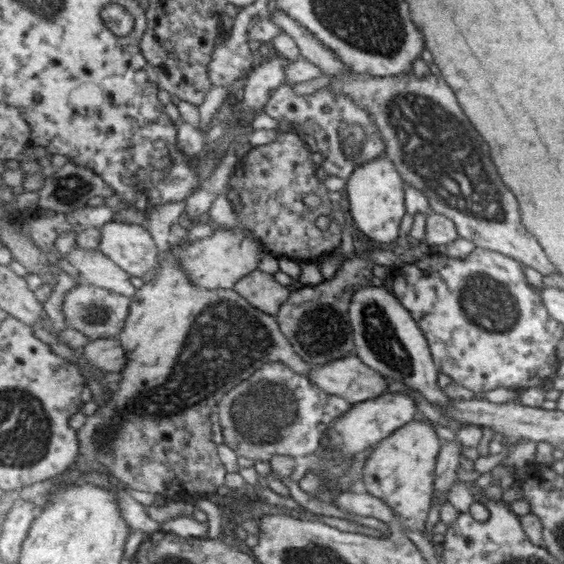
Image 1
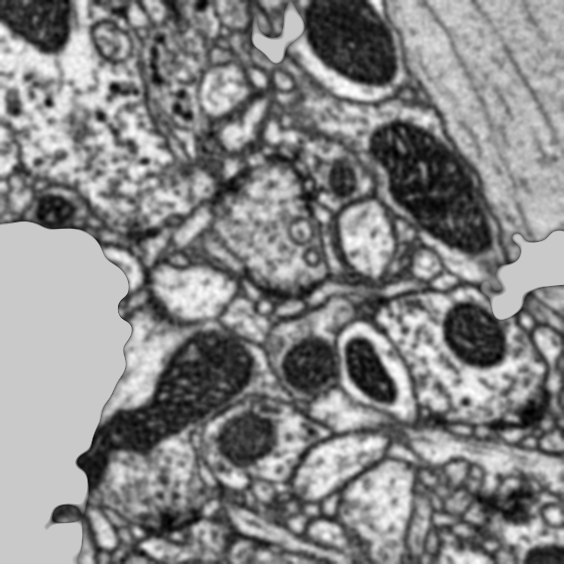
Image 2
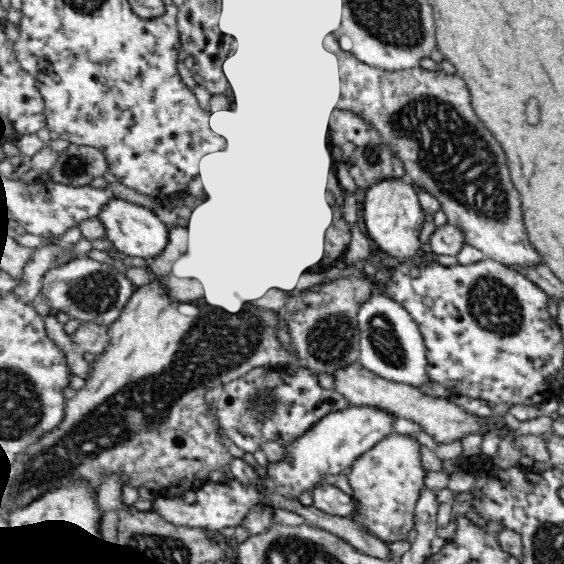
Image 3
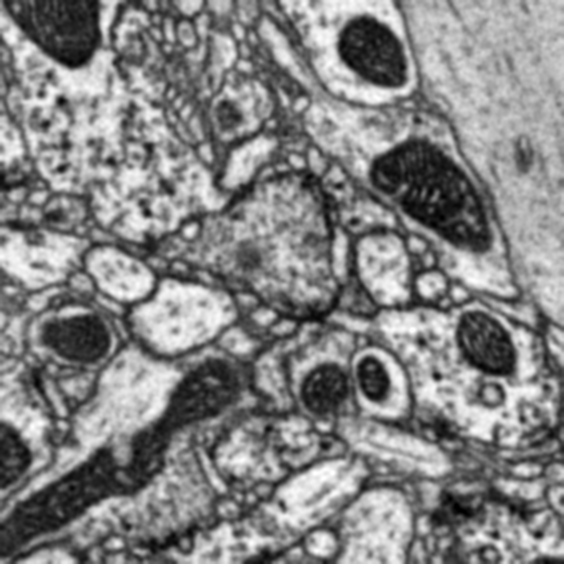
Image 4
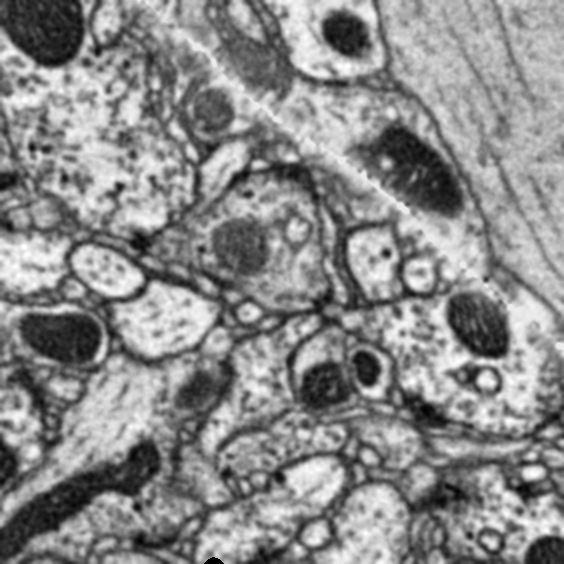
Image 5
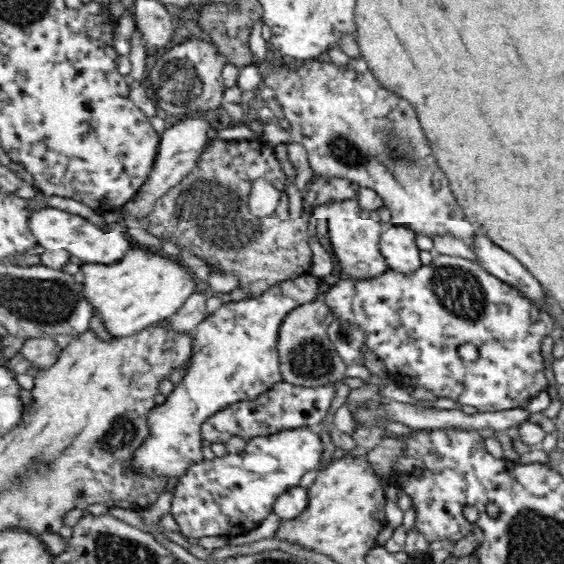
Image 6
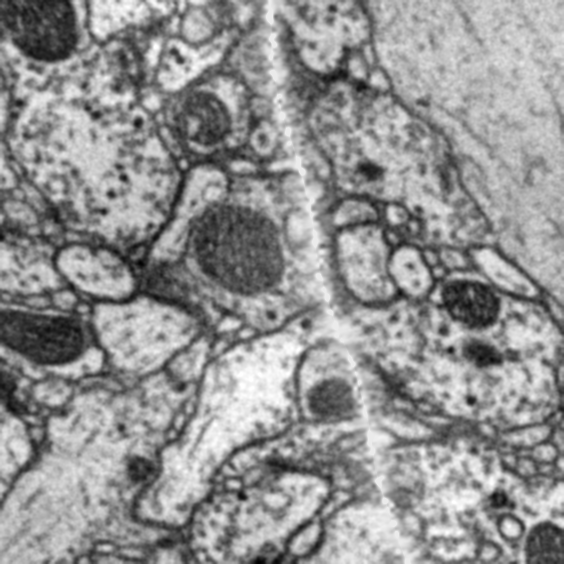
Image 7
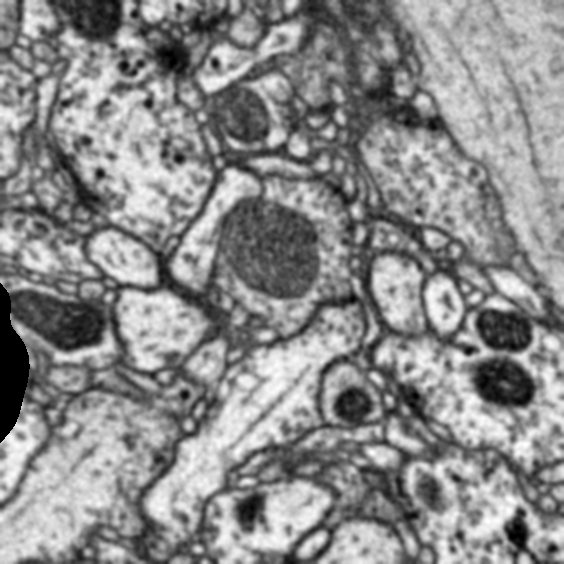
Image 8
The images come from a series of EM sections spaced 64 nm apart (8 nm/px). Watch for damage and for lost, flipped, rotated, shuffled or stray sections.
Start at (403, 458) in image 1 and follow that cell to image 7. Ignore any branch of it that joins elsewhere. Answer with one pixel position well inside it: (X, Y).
(360, 557)

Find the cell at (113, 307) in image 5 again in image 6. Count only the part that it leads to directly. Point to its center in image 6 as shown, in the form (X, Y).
(144, 289)

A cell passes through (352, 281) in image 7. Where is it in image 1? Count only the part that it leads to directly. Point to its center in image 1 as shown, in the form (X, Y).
(376, 193)

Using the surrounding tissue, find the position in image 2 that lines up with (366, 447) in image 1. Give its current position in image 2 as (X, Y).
(347, 477)

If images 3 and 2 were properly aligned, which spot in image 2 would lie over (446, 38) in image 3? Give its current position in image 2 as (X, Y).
(413, 64)

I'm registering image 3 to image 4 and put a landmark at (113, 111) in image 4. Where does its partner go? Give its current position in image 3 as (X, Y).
(126, 64)

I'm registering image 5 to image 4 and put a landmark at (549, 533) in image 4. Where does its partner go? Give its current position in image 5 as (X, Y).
(549, 516)

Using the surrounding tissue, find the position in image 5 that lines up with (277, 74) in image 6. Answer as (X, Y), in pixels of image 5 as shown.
(298, 97)

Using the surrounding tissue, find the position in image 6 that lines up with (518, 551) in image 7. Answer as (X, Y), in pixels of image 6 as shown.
(501, 535)

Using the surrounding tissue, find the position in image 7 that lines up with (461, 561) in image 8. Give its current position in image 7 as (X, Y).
(446, 533)

